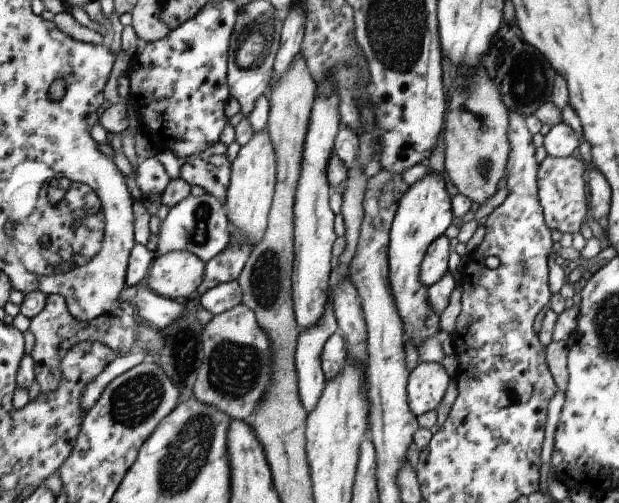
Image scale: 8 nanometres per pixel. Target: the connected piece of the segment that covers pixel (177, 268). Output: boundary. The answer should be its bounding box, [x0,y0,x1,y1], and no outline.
[147,251,204,301]

